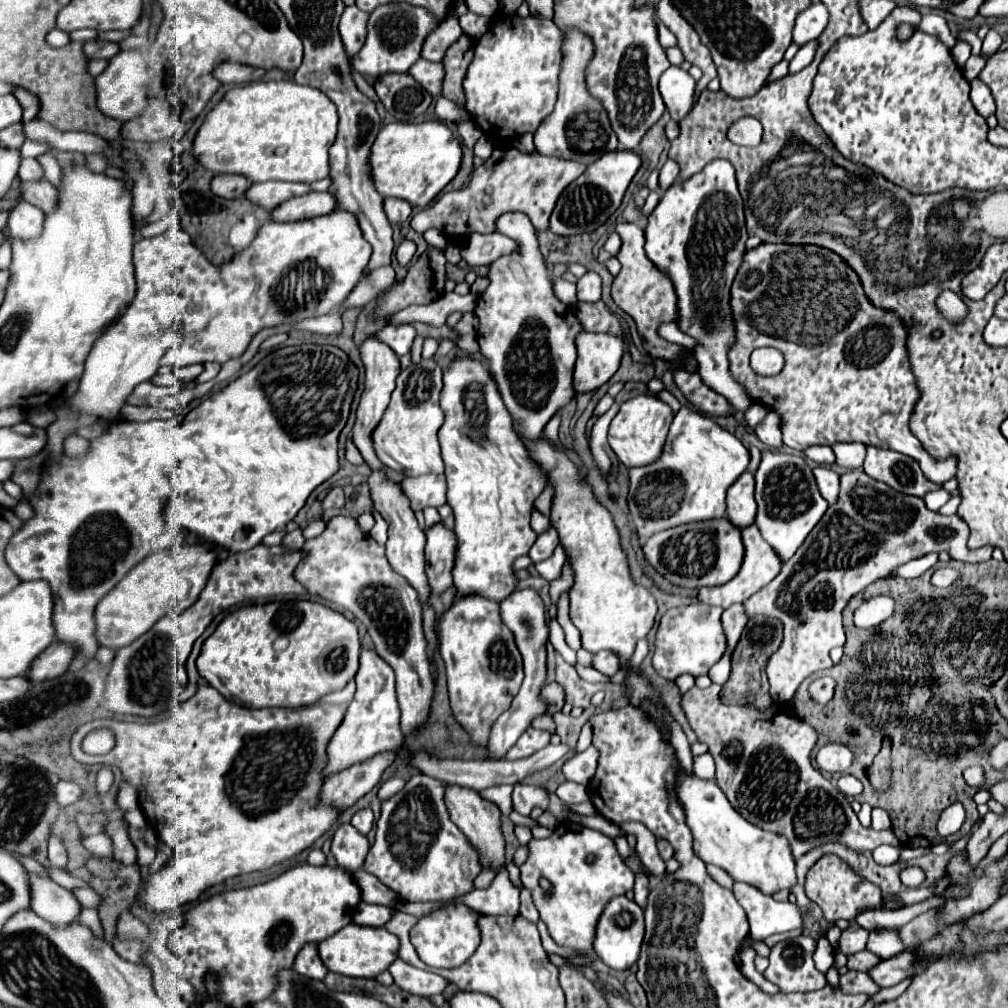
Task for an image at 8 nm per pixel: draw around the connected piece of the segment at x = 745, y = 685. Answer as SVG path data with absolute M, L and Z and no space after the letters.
M754 616L746 624L738 646L732 656L732 674L730 680L722 688L722 702L730 704L754 704L760 710L768 708L768 688L766 688L766 662L774 650L778 650L782 642L782 622L770 616Z

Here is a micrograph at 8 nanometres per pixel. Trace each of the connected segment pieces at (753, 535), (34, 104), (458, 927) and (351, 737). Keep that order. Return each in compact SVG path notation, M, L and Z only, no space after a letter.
M756 524L752 526L746 526L742 530L742 538L744 538L744 546L746 546L746 556L744 556L744 562L742 562L742 568L740 572L726 584L718 586L718 588L700 588L698 590L698 600L704 602L704 604L710 604L710 606L720 606L720 608L728 608L736 602L744 602L748 600L752 594L756 594L760 588L764 588L768 582L772 582L780 568L782 568L782 560L778 558L776 550L762 538L760 530Z
M16 88L14 96L18 98L20 106L24 108L24 122L30 122L36 118L36 114L40 112L40 100L36 96L32 96L28 90L24 88Z
M462 904L444 906L442 910L420 918L418 926L414 926L414 930L410 932L412 944L414 944L420 960L432 968L456 968L462 962L466 962L470 958L470 954L474 954L474 950L478 948L476 920L478 920L478 912L474 912Z
M362 650L360 670L354 680L356 680L354 700L348 706L342 724L338 726L338 730L334 732L326 748L328 764L322 772L324 778L328 778L330 774L342 772L354 764L366 762L368 758L382 752L394 752L398 756L406 748L406 740L400 730L400 708L398 708L396 690L394 690L392 668L376 652Z

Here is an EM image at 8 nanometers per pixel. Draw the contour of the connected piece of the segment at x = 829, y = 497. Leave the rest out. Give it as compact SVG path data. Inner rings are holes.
M816 466L814 476L816 476L818 488L820 488L820 494L824 496L824 500L828 504L836 504L838 490L840 490L840 476L826 466Z

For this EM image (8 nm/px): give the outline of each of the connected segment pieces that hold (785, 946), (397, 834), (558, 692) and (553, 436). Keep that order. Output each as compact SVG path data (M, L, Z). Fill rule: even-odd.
M804 934L778 942L770 952L770 966L764 972L764 976L770 982L774 982L780 988L780 992L812 992L824 988L826 976L814 968L814 960L812 960L814 950L816 950L816 940Z
M418 774L392 798L382 802L382 816L376 828L376 840L364 862L368 874L378 876L406 902L450 900L474 890L472 878L480 874L478 852L466 842L466 836L450 822L444 804L446 782ZM464 856L468 866L464 868Z
M550 682L550 684L544 686L542 696L544 696L546 702L550 704L550 710L548 710L548 712L556 712L558 708L556 708L556 700L554 700L554 698L564 698L566 692L564 692L564 686L562 686L560 682Z
M556 412L550 422L544 426L544 436L550 440L550 442L556 442L558 444L558 428L560 428L560 412Z

